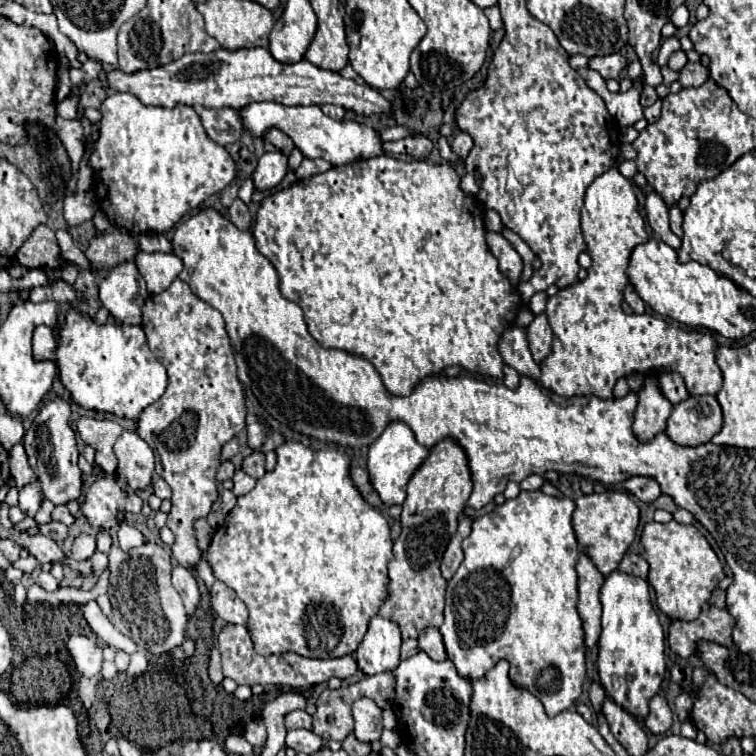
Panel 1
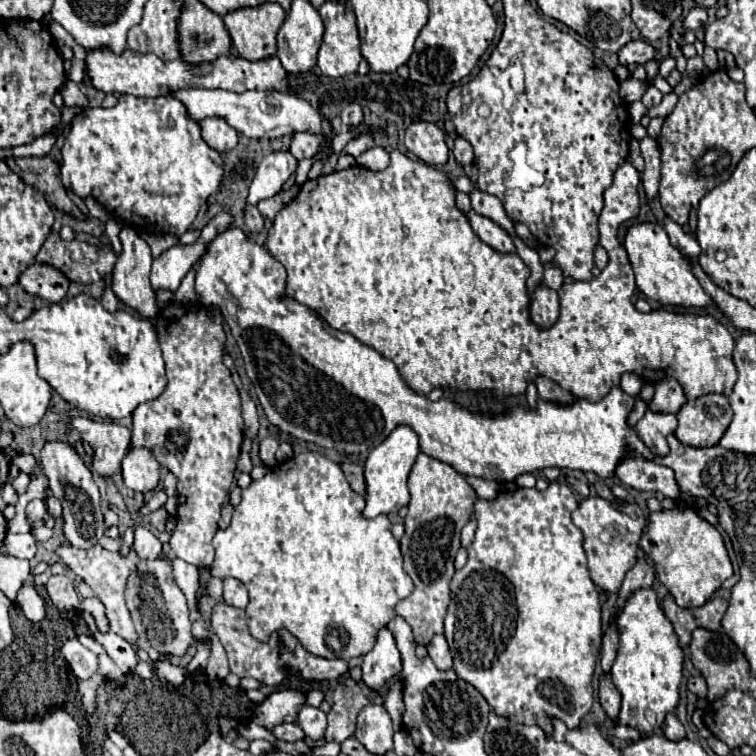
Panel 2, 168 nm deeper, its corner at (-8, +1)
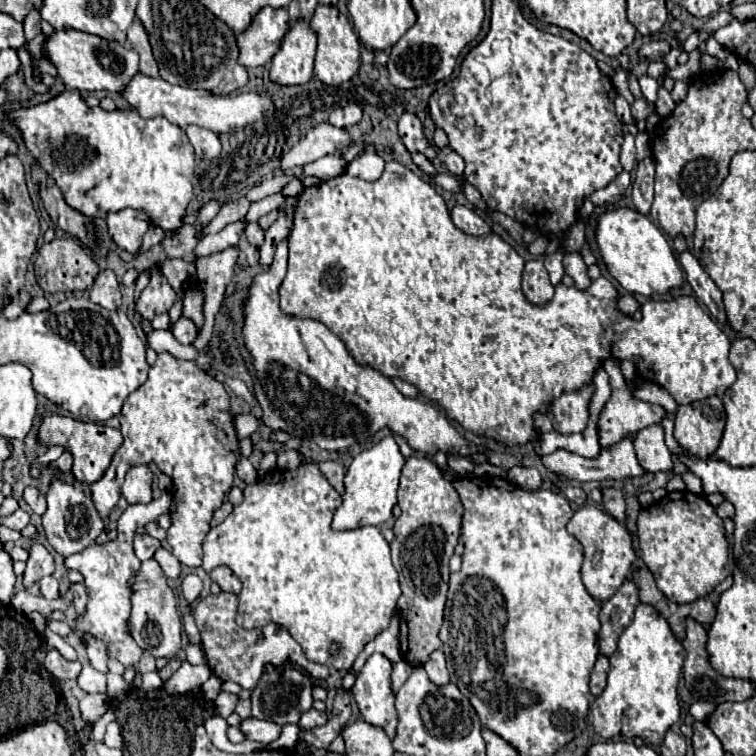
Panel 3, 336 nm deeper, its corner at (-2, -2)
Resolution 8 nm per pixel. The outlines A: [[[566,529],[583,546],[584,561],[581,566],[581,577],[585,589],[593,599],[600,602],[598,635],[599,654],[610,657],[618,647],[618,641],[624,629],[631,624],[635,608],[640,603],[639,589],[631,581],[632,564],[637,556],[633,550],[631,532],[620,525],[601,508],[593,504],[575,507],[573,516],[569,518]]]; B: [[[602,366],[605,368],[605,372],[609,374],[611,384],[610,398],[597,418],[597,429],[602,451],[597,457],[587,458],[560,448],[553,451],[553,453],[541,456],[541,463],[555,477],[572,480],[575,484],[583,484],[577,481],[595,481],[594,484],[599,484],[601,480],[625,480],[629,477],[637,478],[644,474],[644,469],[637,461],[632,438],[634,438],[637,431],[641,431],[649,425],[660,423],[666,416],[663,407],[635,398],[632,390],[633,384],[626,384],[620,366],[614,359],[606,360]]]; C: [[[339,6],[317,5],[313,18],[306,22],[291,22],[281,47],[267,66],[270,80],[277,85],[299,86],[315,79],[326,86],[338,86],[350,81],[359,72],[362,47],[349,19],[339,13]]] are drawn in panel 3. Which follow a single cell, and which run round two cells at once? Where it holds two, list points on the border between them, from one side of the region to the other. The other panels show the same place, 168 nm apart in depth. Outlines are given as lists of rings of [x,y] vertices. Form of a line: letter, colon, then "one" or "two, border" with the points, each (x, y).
A: two, border (629, 578), (609, 598), (601, 603)
B: two, border (631, 438), (623, 437), (614, 444), (602, 449)
C: two, border (308, 22), (308, 26), (316, 34), (317, 39), (313, 57), (313, 75), (315, 78)

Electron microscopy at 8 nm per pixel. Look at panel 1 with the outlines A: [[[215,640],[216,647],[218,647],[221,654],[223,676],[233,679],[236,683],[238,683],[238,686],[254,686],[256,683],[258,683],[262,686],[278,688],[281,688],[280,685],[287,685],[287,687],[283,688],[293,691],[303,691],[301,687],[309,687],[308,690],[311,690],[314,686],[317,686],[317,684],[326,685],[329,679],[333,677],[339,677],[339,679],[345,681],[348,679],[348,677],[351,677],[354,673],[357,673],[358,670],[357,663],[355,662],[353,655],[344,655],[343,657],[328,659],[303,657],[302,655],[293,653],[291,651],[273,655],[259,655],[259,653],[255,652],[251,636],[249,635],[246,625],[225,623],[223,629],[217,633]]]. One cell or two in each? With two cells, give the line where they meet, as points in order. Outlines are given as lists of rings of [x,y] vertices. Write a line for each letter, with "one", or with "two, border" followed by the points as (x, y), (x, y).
A: one

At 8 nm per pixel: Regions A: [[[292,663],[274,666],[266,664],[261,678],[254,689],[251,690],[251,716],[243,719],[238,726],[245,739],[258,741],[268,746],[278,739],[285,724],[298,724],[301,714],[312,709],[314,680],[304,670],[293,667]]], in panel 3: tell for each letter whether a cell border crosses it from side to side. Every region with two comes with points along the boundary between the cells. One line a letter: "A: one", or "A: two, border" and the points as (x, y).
A: two, border (251, 716), (272, 720), (281, 726)

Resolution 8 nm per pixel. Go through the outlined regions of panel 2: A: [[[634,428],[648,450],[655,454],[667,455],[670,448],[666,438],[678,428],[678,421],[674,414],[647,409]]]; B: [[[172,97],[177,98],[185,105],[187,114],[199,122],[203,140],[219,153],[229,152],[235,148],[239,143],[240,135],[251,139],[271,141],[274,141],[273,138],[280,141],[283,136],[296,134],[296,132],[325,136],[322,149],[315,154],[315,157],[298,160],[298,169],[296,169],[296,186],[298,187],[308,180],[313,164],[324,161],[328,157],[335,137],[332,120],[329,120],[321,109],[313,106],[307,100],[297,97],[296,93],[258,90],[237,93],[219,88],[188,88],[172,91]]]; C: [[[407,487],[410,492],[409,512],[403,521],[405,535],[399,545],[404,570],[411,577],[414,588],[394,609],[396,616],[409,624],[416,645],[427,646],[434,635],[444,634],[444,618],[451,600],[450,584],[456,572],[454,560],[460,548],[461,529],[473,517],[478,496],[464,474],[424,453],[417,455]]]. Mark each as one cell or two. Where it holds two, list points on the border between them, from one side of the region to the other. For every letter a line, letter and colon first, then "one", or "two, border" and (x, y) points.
A: one
B: two, border (199, 122), (204, 117), (219, 116), (240, 134)
C: one

